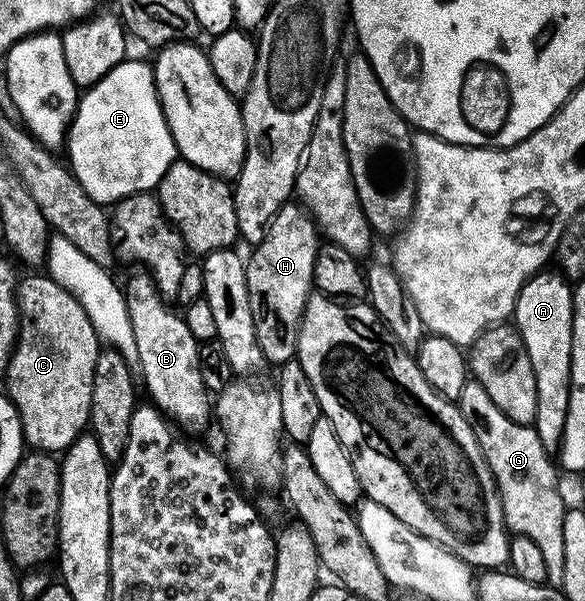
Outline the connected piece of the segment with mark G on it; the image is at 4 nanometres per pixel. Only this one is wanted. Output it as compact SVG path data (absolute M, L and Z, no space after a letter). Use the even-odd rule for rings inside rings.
M476 381L466 382L459 400L459 406L463 417L472 425L483 457L487 461L487 465L490 467L491 473L497 482L497 489L501 495L501 508L505 514L506 528L513 535L531 537L531 541L535 541L535 545L539 545L539 549L543 549L543 558L547 560L547 565L549 566L548 582L553 585L560 584L565 572L563 517L567 510L567 504L565 504L564 497L561 496L560 489L557 488L558 468L555 466L555 463L555 468L553 468L553 463L549 460L552 459L550 452L546 451L543 441L539 441L539 433L536 426L511 421L511 417L507 417L497 408L495 401L491 401L491 397L487 397L483 385Z

